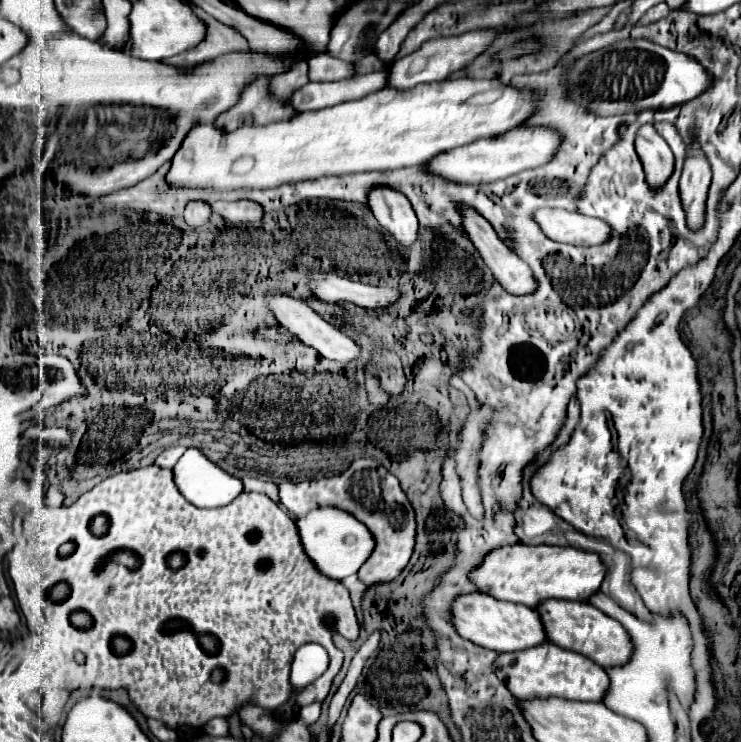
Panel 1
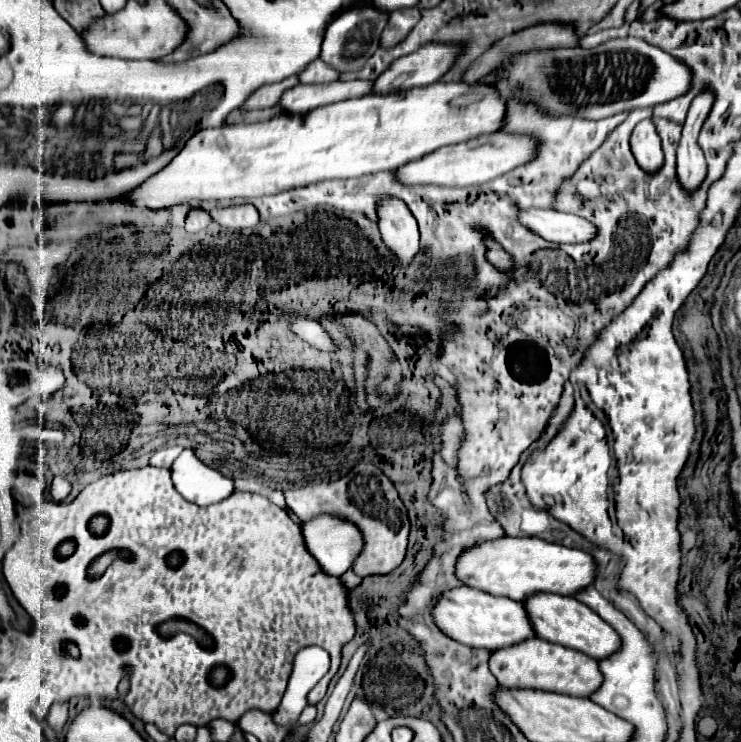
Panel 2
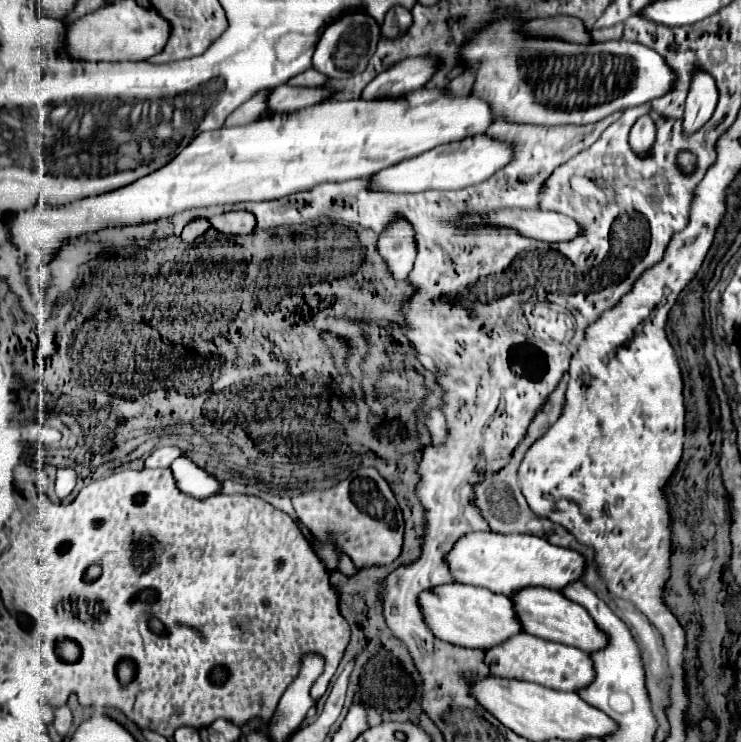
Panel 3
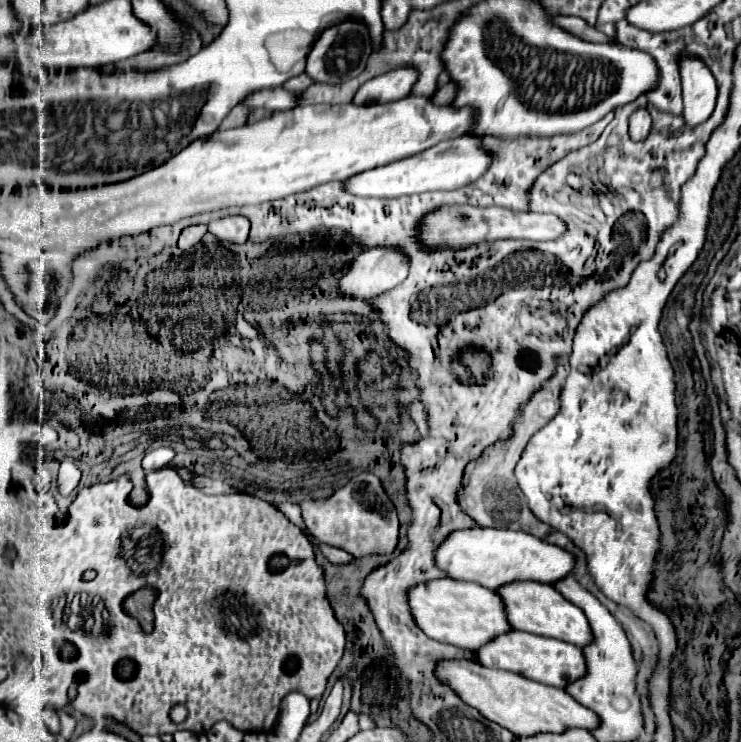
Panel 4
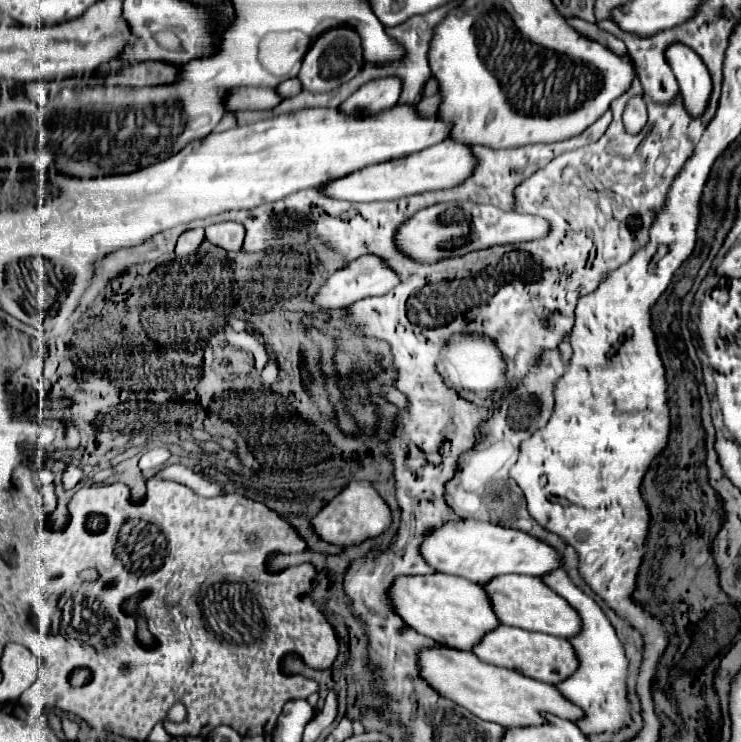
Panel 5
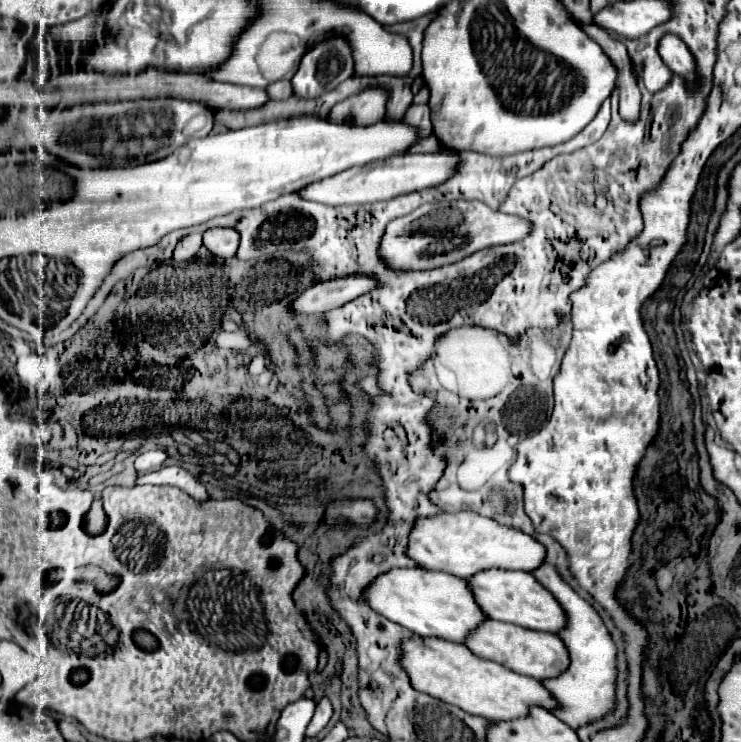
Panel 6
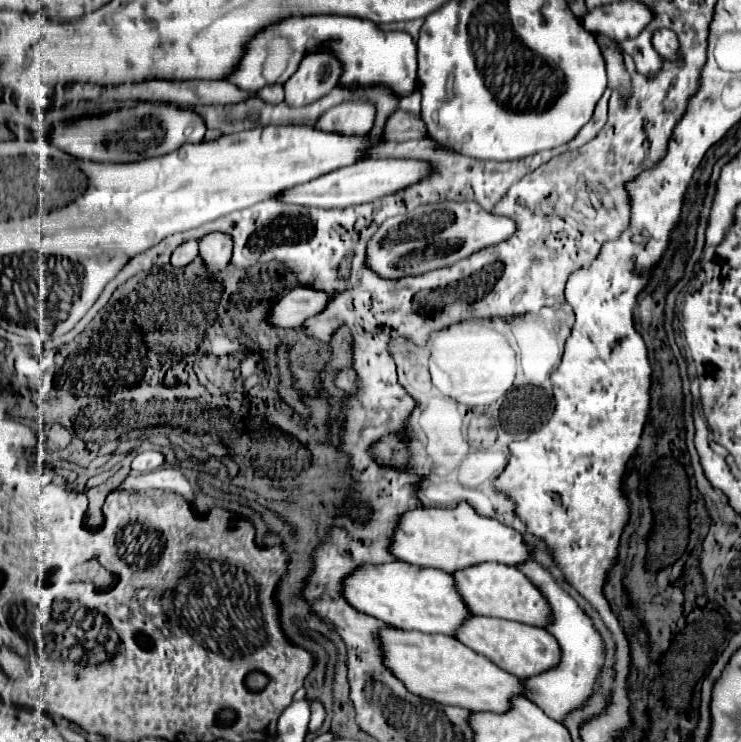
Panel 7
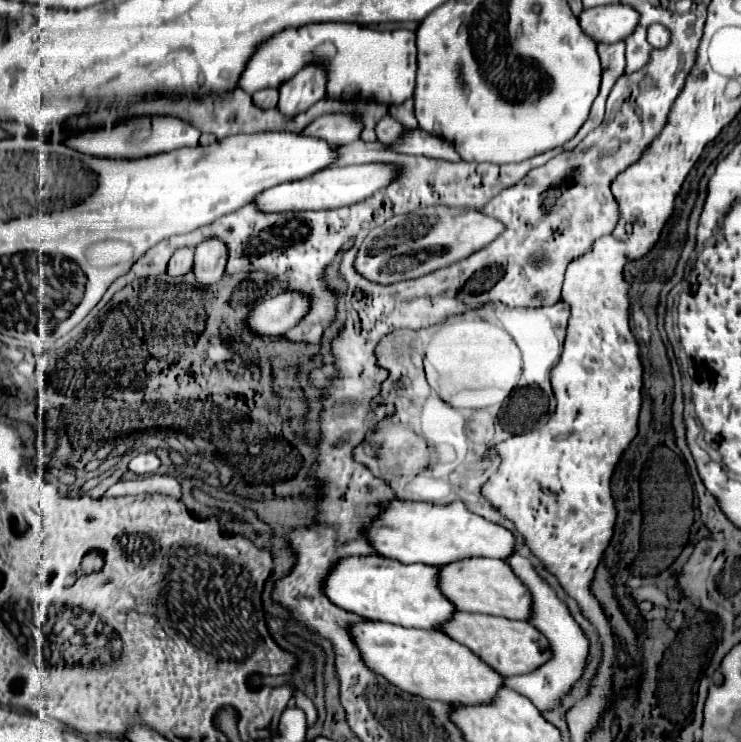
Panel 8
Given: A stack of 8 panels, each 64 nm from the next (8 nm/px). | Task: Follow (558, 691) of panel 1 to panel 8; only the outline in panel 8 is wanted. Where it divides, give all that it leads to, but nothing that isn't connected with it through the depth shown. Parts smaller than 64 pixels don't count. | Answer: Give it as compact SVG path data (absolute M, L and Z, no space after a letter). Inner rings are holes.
M456 612L454 618L448 624L444 624L442 632L454 638L456 642L468 646L488 666L492 666L496 672L504 676L534 672L536 668L540 668L540 664L546 664L552 658L552 648L548 646L548 638L544 638L542 632L538 632L530 622L470 614L470 612Z

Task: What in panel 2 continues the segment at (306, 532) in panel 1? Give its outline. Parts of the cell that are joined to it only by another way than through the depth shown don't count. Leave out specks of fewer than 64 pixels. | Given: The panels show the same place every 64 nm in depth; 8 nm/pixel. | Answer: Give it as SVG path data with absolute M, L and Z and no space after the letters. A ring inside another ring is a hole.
M318 514L312 520L302 522L302 536L304 536L308 552L318 560L322 570L336 578L340 578L344 572L348 572L352 568L352 564L356 562L356 556L360 556L360 552L364 550L364 536L360 532L360 528L356 528L356 524L352 524L348 520L340 520L338 516Z

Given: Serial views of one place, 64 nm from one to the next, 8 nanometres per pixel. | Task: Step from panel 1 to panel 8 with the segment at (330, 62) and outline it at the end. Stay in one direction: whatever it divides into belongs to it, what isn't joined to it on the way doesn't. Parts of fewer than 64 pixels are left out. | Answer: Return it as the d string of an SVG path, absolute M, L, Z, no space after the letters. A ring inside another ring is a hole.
M276 88L258 90L252 98L260 108L276 108L278 106L278 90Z

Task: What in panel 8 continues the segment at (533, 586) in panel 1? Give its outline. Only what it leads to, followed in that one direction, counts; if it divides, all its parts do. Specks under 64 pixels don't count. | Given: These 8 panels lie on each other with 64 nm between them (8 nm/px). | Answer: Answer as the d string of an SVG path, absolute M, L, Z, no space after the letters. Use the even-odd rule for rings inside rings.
M412 500L388 502L388 508L384 506L384 512L372 524L368 540L376 552L386 558L394 558L404 564L422 562L434 568L442 568L442 564L452 564L466 558L506 560L516 552L516 540L510 530L488 522L474 512L468 512L464 502L452 502L446 506Z

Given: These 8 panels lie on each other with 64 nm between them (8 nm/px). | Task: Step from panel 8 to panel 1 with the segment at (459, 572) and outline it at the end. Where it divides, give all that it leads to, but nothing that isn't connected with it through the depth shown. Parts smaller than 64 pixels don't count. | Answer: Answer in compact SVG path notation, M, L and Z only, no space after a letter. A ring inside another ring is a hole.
M546 600L544 604L540 604L538 612L548 632L548 640L552 644L558 644L560 648L592 658L602 668L622 666L622 664L628 664L628 660L632 658L634 644L628 638L626 628L618 620L594 608L592 604L586 604L586 602L580 604L580 602L570 602L570 600Z

